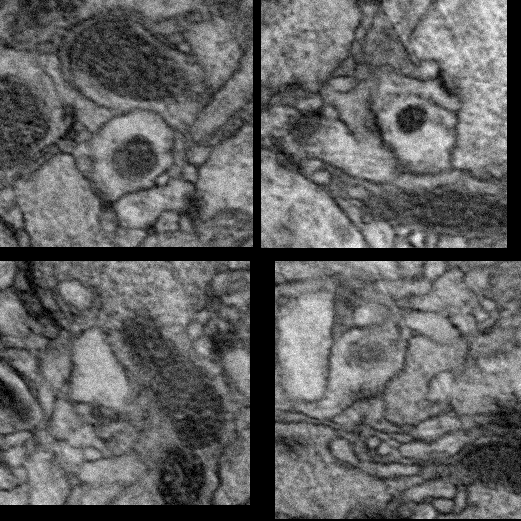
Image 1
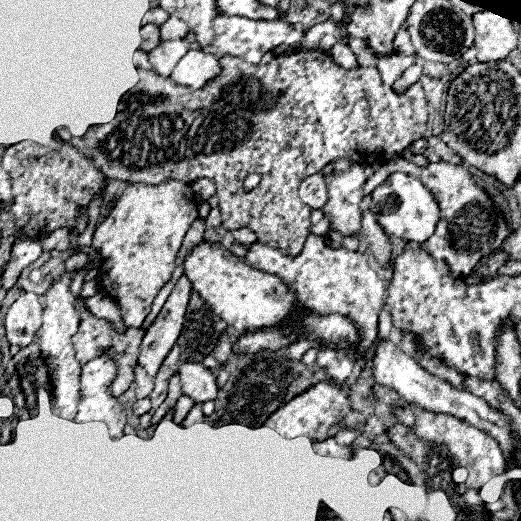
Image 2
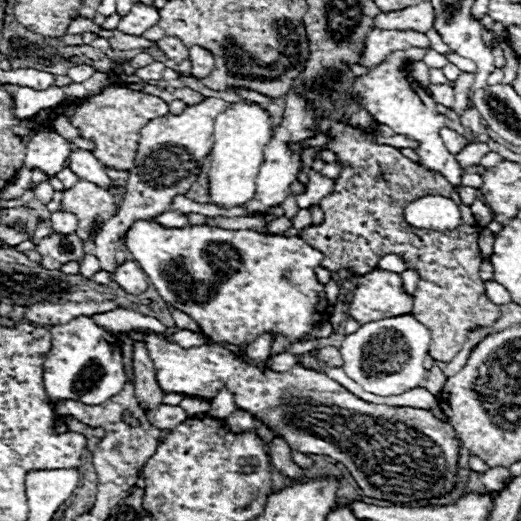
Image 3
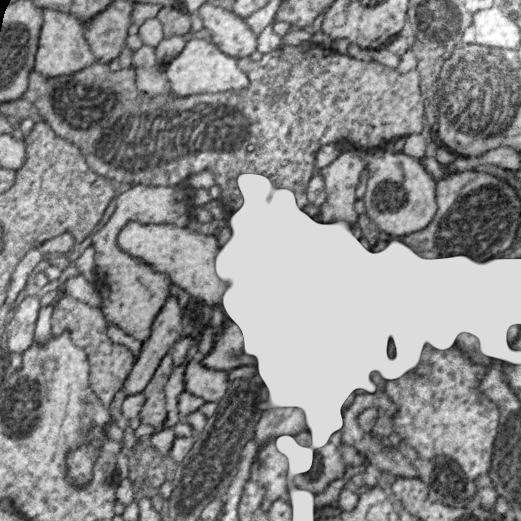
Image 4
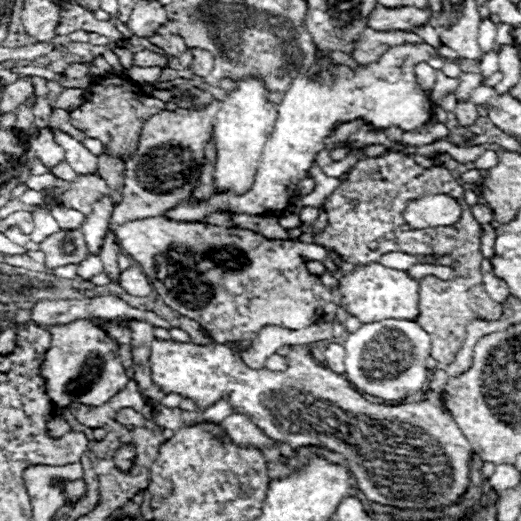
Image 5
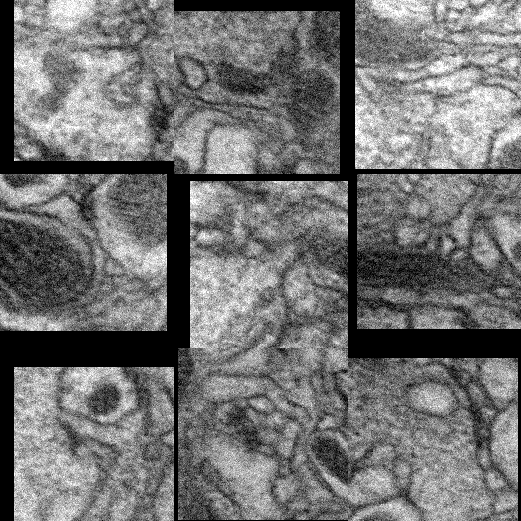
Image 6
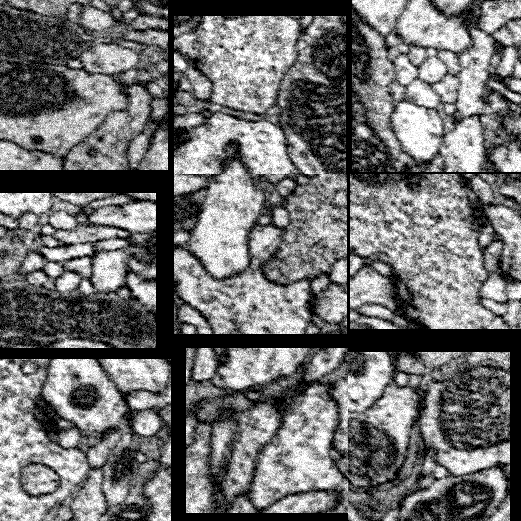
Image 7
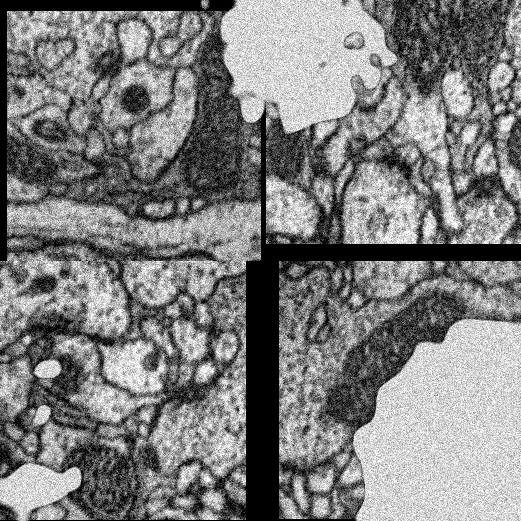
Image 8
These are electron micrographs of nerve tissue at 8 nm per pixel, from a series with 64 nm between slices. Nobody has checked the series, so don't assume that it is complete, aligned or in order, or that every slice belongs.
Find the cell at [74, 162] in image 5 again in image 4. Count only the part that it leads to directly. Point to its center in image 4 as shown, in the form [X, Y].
[165, 333]

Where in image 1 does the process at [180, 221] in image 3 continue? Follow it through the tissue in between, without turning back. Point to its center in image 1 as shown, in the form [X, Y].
[419, 286]

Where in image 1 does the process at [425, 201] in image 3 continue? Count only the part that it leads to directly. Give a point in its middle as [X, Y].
[72, 292]

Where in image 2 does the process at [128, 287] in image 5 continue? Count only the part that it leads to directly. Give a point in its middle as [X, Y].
[198, 383]

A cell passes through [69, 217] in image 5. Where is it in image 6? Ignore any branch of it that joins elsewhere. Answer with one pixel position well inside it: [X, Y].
[418, 208]

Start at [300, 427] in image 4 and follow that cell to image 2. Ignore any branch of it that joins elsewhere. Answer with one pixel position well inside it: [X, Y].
[306, 418]

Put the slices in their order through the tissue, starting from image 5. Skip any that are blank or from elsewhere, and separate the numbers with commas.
5, 3, 6, 1, 4, 7, 2, 8

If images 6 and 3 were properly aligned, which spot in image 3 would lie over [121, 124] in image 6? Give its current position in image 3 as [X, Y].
[282, 311]

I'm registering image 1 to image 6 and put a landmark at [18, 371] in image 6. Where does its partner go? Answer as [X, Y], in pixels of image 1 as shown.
[499, 146]

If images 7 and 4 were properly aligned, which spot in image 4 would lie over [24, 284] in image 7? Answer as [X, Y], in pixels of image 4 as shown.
[183, 465]

